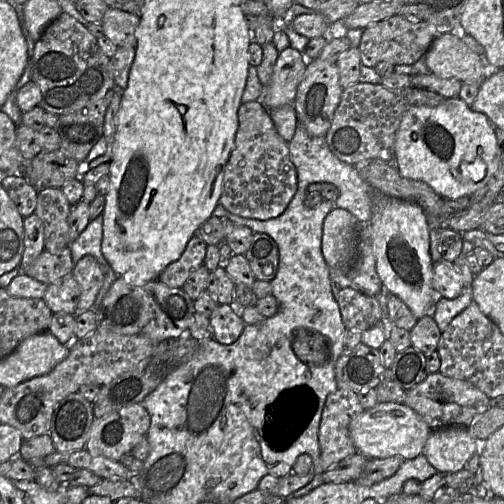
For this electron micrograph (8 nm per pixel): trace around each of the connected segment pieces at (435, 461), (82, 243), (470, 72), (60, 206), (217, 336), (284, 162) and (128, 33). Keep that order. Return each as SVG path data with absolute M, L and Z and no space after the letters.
M449 426L433 429L422 453L429 463L440 473L446 474L464 469L471 456L480 450L480 443L467 431L467 427Z
M101 214L96 219L91 220L79 237L69 245L74 264L76 264L83 256L91 255L103 269L104 281L96 296L94 307L98 307L101 304L107 291L118 277L102 254L102 238L103 216Z
M453 33L437 36L424 60L430 72L439 78L477 84L485 80L481 57Z
M46 188L38 193L35 213L43 222L46 252L57 254L68 246L70 206L61 188Z
M218 305L209 316L213 339L220 344L231 344L241 335L246 323L234 305Z
M261 100L242 102L237 110L234 145L224 166L218 204L244 218L268 220L286 210L297 188L297 171L290 157L289 142L277 132L269 110Z
M108 8L101 26L104 35L118 47L132 47L137 45L135 31L140 23L140 17L122 10Z

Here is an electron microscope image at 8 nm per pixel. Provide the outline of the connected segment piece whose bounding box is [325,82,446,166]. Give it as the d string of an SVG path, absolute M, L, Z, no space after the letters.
M358 82L343 89L325 140L339 160L352 166L373 159L394 163L395 137L403 115L412 107L434 107L445 99L435 92L422 88L389 90L381 84Z

